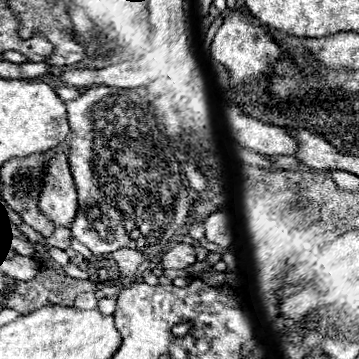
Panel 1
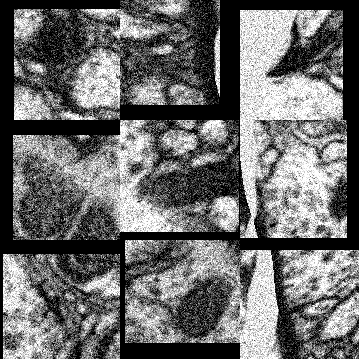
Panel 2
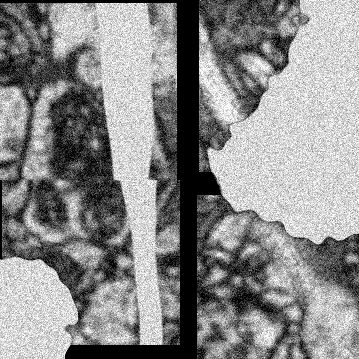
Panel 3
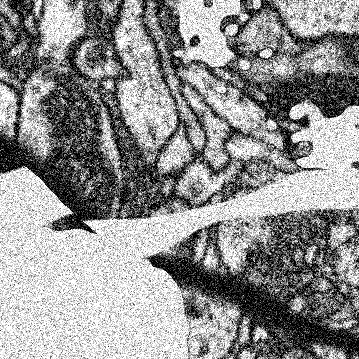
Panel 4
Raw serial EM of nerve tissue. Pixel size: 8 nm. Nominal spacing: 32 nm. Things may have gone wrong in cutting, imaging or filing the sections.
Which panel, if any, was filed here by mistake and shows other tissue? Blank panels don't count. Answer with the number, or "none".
2

